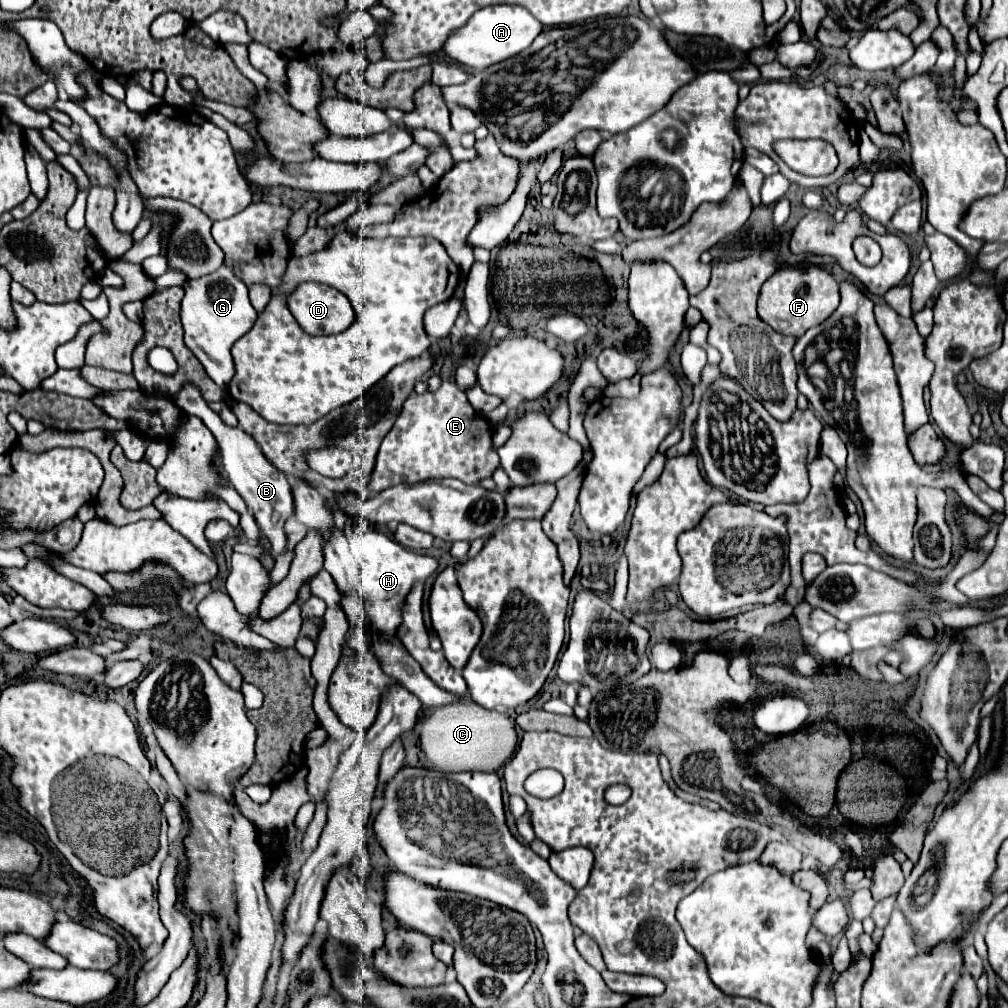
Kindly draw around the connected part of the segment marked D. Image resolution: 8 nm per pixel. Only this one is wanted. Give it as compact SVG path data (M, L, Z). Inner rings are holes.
M304 282L290 296L288 306L304 332L338 334L354 322L354 310L342 292L318 284Z

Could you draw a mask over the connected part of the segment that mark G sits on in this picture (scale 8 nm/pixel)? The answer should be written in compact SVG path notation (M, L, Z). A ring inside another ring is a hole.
M224 260L224 264L202 278L188 280L184 284L184 300L180 306L180 318L184 326L184 344L192 350L192 354L200 360L206 374L212 380L226 388L234 378L234 360L226 346L234 346L238 338L242 338L256 322L256 310L248 300L246 284L234 274L234 264Z

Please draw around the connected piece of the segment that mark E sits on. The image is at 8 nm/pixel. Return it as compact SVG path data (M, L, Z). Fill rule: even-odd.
M444 380L436 392L410 396L378 450L366 498L396 484L416 484L430 478L460 478L466 484L492 478L500 466L492 434L494 426L470 406L466 394L450 380Z

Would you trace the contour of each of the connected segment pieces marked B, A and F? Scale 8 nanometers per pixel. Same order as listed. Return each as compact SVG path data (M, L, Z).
M186 386L186 390L182 388L182 392L176 394L176 404L182 412L202 418L202 422L210 428L210 432L214 434L218 448L220 448L224 472L226 472L228 480L232 482L232 486L236 488L236 492L246 502L248 510L254 514L260 532L270 540L271 550L274 550L276 554L288 552L288 546L286 546L288 538L284 532L284 524L294 514L294 498L292 498L292 488L290 488L286 476L282 476L282 472L278 472L278 468L274 468L262 456L262 452L258 452L258 444L254 444L254 440L250 436L246 436L246 432L242 432L240 428L226 428L222 424L222 420L218 420L216 412L212 412L208 408L208 404L202 398L202 394L198 392L198 388L190 388L190 386Z
M486 6L470 18L470 24L466 24L462 32L454 32L454 36L450 36L442 50L468 68L486 70L488 66L508 60L518 52L526 50L540 32L542 24L530 12L526 12L524 6Z
M814 264L782 266L764 284L758 296L758 314L776 332L784 336L802 336L812 326L822 324L840 302L838 282L830 272Z

